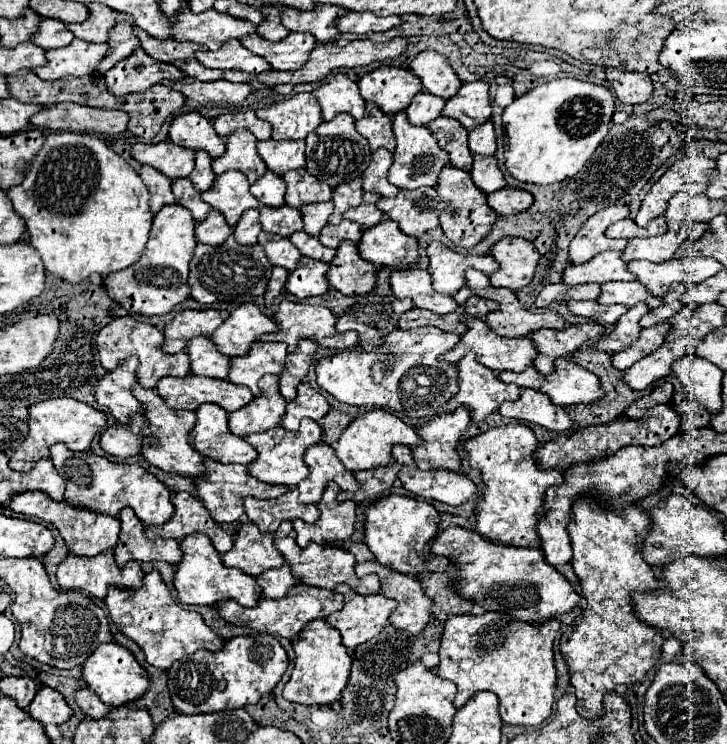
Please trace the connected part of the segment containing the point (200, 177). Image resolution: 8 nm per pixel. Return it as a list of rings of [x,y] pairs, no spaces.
[[[197,150],[195,152],[195,170],[191,172],[191,182],[195,186],[197,192],[205,192],[211,188],[213,180],[215,180],[215,174],[213,174],[213,168],[211,168],[211,156],[205,152],[205,150]]]

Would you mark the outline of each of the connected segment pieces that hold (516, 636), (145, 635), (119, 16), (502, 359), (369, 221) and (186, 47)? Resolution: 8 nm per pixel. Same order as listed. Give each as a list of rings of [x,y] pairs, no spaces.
[[[485,612],[481,616],[449,616],[443,626],[437,674],[455,682],[455,708],[461,708],[473,694],[491,690],[499,696],[501,720],[505,724],[539,726],[551,716],[557,670],[553,664],[553,640],[559,620],[551,618],[541,626],[515,622],[507,614]]]
[[[157,570],[145,574],[143,586],[139,590],[111,588],[107,592],[105,604],[119,632],[131,638],[145,652],[145,660],[155,668],[167,670],[175,660],[199,648],[205,648],[211,652],[217,652],[223,648],[223,640],[203,622],[201,614],[183,610],[183,606],[171,598],[171,592],[163,584]]]
[[[89,4],[89,18],[83,24],[67,24],[67,28],[81,40],[107,42],[109,30],[119,22],[133,24],[133,18],[123,12],[115,12],[103,4]]]
[[[467,318],[467,332],[461,336],[461,340],[457,342],[457,346],[453,350],[449,350],[447,354],[443,354],[443,360],[457,364],[463,356],[467,356],[469,352],[475,354],[477,362],[491,368],[491,370],[511,370],[511,372],[521,372],[527,366],[533,364],[533,358],[537,356],[537,350],[533,346],[533,342],[529,338],[505,338],[505,336],[497,336],[481,318]]]
[[[365,200],[357,208],[347,210],[345,218],[353,220],[353,222],[359,222],[361,228],[371,228],[371,226],[375,226],[375,224],[381,222],[383,212],[379,212],[379,208],[375,206],[375,200]]]
[[[135,28],[135,36],[139,38],[141,42],[141,48],[155,60],[161,60],[161,62],[171,62],[171,60],[177,60],[177,58],[193,58],[195,52],[199,50],[207,50],[205,46],[199,46],[195,42],[179,42],[179,40],[157,40],[157,38],[151,38],[145,30],[139,30]]]

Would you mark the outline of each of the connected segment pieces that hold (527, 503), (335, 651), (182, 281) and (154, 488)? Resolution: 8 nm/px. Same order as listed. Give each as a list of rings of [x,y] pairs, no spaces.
[[[507,424],[491,428],[465,440],[469,454],[469,466],[479,470],[485,482],[483,496],[477,504],[475,532],[497,544],[513,546],[539,546],[537,538],[537,514],[543,504],[545,490],[561,484],[563,474],[559,470],[537,470],[533,452],[537,450],[537,438],[525,424]]]
[[[311,620],[303,632],[299,632],[295,644],[295,664],[289,682],[285,684],[283,698],[305,706],[325,706],[341,700],[341,692],[347,686],[351,672],[349,650],[341,644],[341,636],[325,620]]]
[[[179,204],[163,206],[163,210],[159,210],[153,218],[149,242],[143,254],[139,256],[139,262],[135,262],[135,266],[129,266],[127,270],[109,274],[103,280],[107,294],[131,314],[141,314],[141,316],[167,314],[173,306],[181,304],[191,294],[191,288],[187,284],[187,274],[195,244],[197,244],[195,220],[191,212]]]
[[[65,444],[51,446],[49,458],[67,482],[65,502],[71,506],[89,508],[111,516],[117,516],[125,506],[129,506],[145,524],[157,526],[165,524],[173,516],[175,508],[171,504],[169,488],[137,464],[117,464],[105,456],[95,456],[93,452],[71,452]]]

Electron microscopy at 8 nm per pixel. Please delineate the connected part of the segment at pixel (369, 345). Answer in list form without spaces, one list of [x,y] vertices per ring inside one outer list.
[[[365,294],[337,318],[335,330],[355,330],[359,334],[359,346],[371,352],[381,344],[385,334],[397,328],[399,316],[411,308],[411,300],[399,300],[391,294]]]

